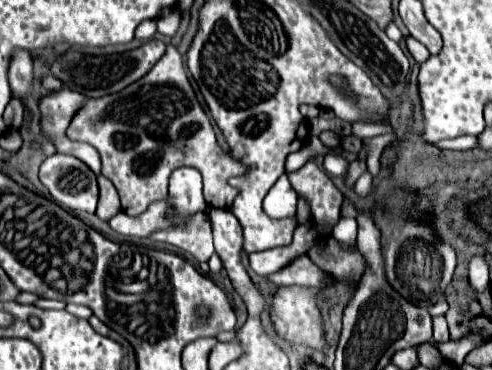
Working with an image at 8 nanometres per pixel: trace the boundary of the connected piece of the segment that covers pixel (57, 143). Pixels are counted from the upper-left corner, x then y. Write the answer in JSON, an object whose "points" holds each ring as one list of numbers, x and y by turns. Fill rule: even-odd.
{"points":[[67,88,55,90,39,100,41,110,41,132,47,140,53,142,55,150,61,154,73,154,81,162,85,162,95,174,101,172,101,160,99,152,83,142,73,142,67,138,65,130,73,118,73,114,81,108,85,102,85,96,79,92,71,92]]}

